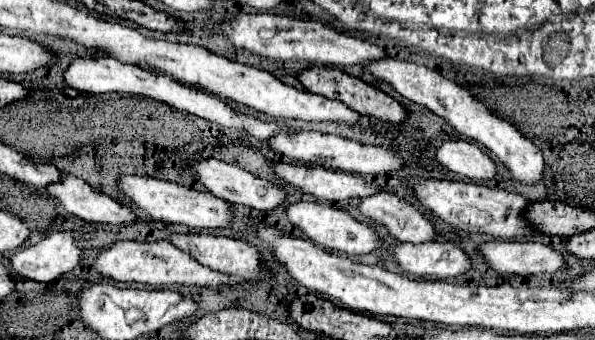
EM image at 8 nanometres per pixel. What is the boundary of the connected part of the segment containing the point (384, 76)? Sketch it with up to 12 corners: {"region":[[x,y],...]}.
{"region":[[393,58],[369,72],[487,146],[515,180],[541,180],[537,146],[467,88]]}

